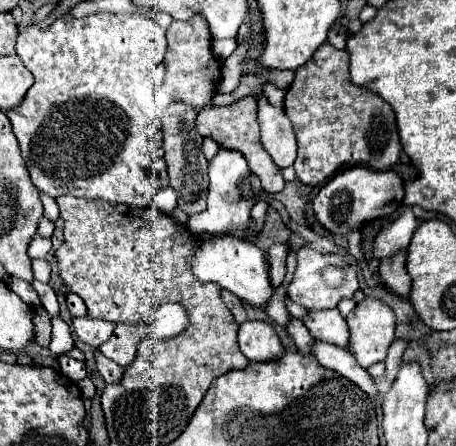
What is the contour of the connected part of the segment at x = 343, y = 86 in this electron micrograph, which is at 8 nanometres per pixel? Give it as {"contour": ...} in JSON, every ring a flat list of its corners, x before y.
{"contour":[[324,42,314,52,310,62,306,62,296,70,296,78,286,92,284,110,296,132,298,158,294,162,294,170,302,184,316,186,322,180,330,178,336,170,348,168,348,166,362,164,362,166,372,166,372,170,388,170,398,162,402,146,400,146,400,136,396,128,396,114,392,106,386,100,382,100,378,94,350,80,346,50,336,50,328,42]]}

